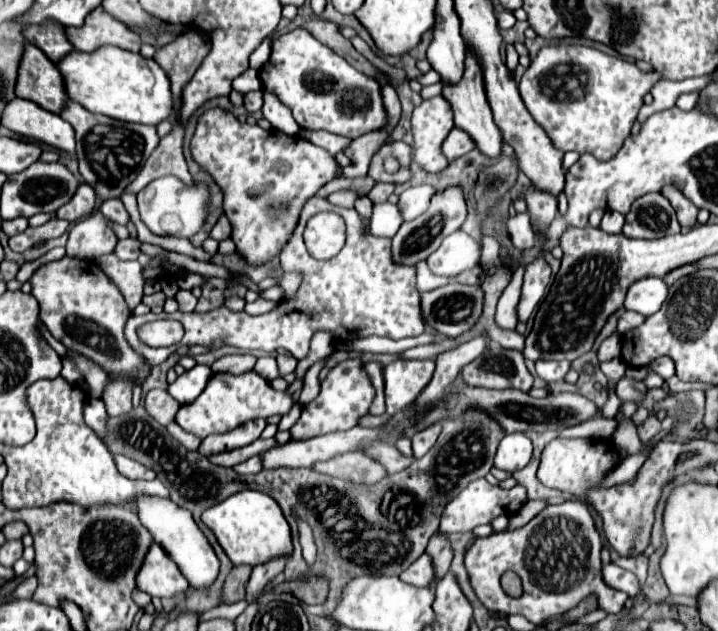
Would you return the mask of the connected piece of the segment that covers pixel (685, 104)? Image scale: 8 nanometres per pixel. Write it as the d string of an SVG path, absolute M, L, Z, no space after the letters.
M691 92L680 95L680 97L676 101L676 106L684 111L692 110L699 98L699 92Z

